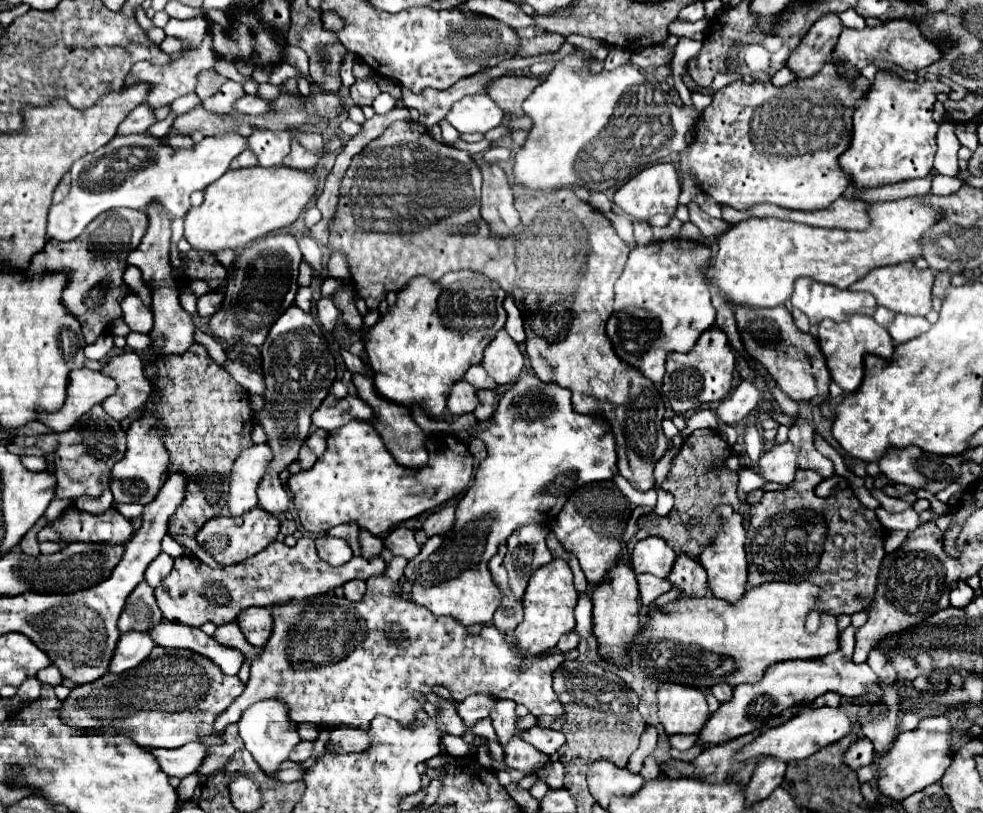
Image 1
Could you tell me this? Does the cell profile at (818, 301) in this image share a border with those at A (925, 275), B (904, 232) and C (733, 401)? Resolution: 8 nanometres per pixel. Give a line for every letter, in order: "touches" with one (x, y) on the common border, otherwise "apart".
A: touches (866, 292)
B: touches (816, 280)
C: apart

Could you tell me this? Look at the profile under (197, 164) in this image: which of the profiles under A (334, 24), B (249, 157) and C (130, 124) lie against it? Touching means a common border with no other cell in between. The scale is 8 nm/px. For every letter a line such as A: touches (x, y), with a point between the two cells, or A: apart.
A: apart
B: touches (236, 156)
C: touches (133, 133)

